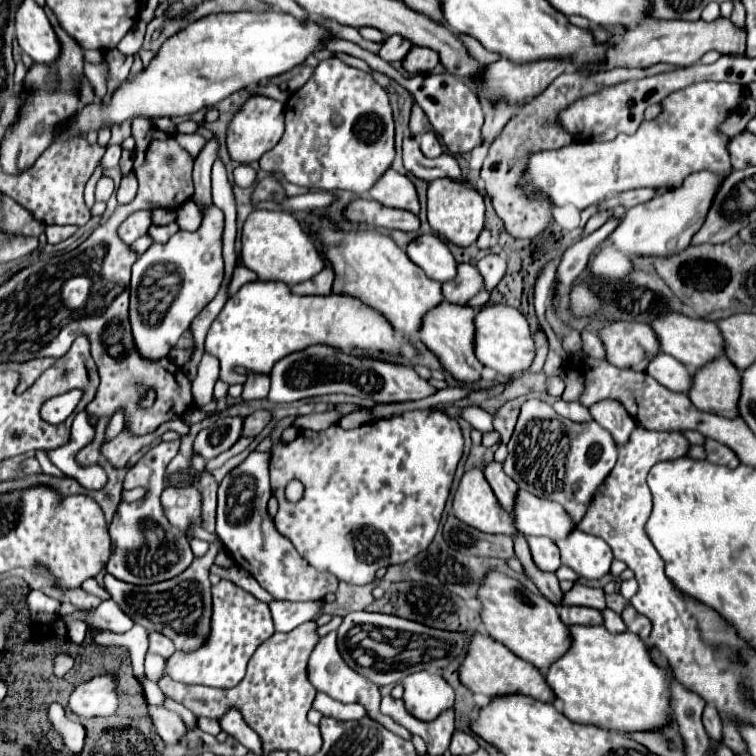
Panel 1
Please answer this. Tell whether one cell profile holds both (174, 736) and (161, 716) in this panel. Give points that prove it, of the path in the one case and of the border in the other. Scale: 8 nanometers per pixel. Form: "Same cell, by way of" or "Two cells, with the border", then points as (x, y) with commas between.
Same cell, by way of (164, 727)

